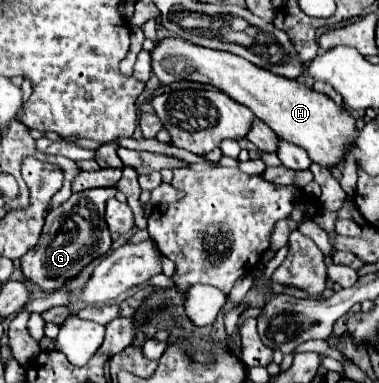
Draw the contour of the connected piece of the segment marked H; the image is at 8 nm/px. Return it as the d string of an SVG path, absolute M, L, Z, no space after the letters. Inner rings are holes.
M181 38L161 40L151 54L153 72L157 74L161 84L189 80L219 88L229 98L247 106L261 122L265 122L275 132L277 138L307 150L311 162L319 166L333 168L343 164L347 150L357 140L355 118L347 112L345 106L337 106L329 96L315 92L313 88L307 88L297 80L287 80L265 68L253 66L241 56L181 42Z

